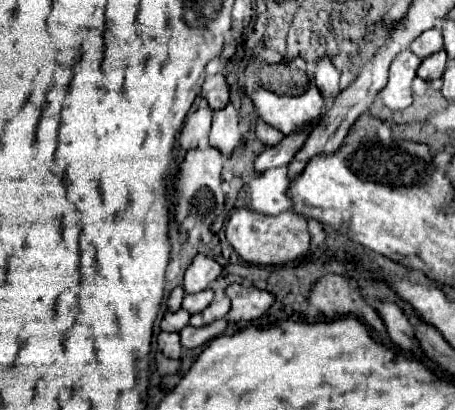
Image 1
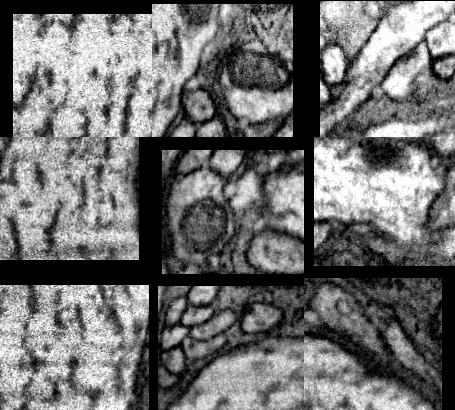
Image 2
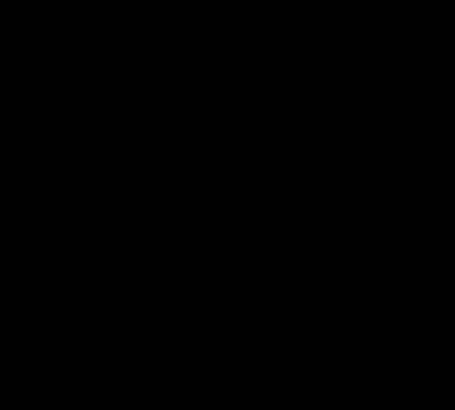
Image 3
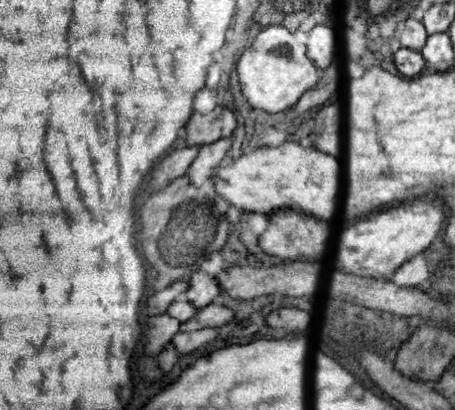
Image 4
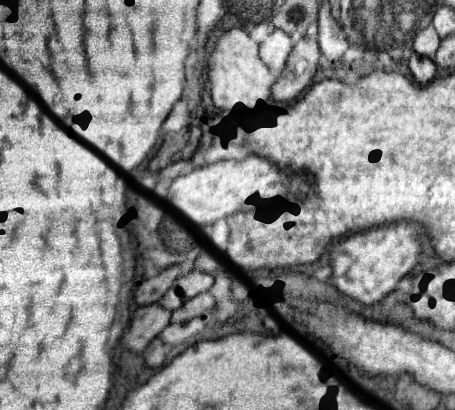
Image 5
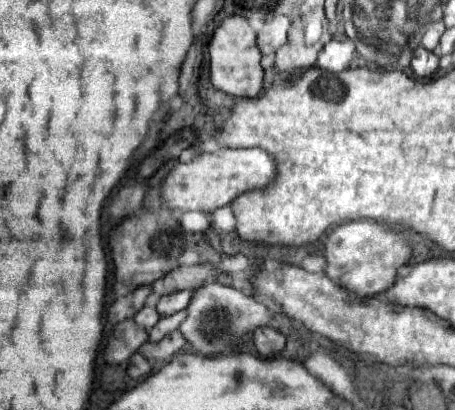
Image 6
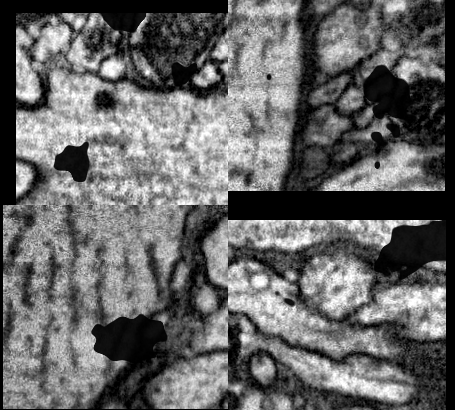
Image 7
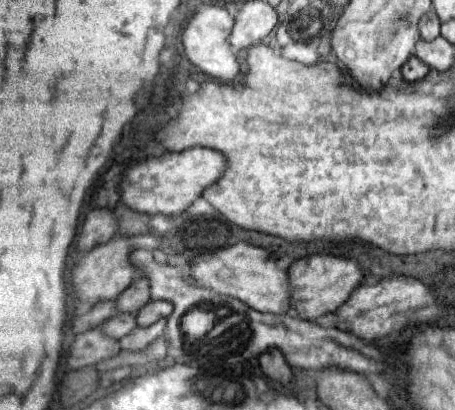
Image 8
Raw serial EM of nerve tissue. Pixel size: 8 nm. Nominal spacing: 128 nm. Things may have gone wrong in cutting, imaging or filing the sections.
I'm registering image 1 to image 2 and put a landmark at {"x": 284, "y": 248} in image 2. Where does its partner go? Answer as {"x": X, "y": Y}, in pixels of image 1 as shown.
{"x": 274, "y": 235}

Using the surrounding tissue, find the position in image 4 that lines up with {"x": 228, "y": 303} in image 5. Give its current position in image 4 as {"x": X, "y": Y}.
{"x": 234, "y": 317}

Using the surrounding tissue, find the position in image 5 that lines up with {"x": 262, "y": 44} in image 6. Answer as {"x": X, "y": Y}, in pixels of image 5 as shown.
{"x": 254, "y": 54}

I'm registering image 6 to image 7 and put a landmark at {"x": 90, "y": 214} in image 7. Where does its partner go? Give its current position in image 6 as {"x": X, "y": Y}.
{"x": 88, "y": 11}

